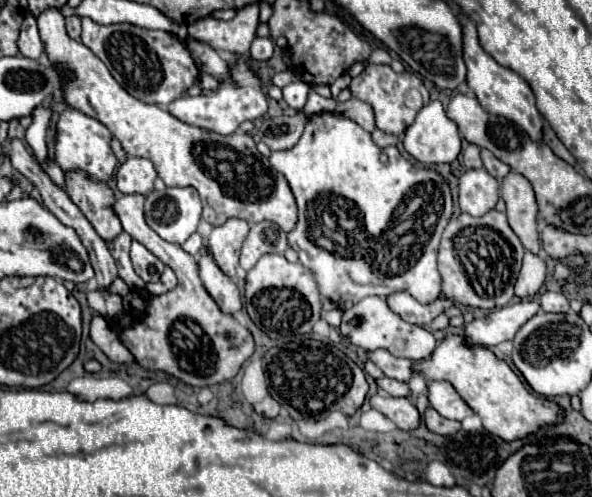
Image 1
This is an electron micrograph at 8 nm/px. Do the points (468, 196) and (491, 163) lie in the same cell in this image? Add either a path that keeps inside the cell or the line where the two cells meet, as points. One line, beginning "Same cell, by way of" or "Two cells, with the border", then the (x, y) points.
Two cells, with the border (483, 167), (491, 175), (493, 175), (493, 177), (496, 177), (499, 181)

